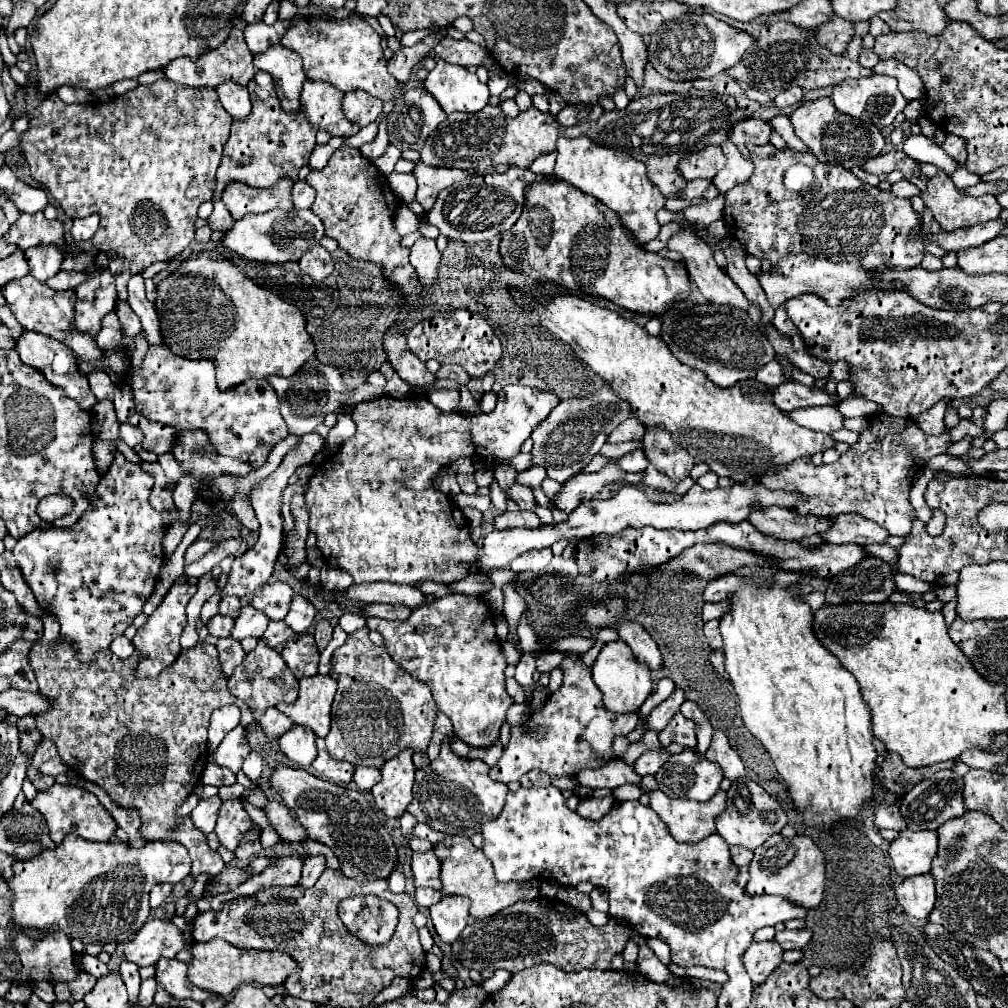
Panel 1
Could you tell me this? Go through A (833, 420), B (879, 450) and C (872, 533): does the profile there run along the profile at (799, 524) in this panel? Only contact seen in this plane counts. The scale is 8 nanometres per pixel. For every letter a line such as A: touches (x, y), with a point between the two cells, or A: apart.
A: apart
B: touches (811, 513)
C: touches (828, 526)

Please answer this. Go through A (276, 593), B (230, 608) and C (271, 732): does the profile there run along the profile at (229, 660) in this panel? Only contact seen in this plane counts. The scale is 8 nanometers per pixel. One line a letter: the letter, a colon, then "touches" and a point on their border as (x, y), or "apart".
A: apart
B: apart
C: apart

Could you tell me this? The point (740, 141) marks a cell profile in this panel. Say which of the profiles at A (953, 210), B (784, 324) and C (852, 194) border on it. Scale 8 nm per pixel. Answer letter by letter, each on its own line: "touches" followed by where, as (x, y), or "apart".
A: apart
B: apart
C: touches (756, 145)

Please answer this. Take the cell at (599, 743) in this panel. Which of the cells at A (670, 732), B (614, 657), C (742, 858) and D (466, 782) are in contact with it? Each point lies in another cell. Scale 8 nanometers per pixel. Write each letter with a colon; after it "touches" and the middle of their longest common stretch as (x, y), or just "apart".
A: apart
B: touches (602, 697)
C: apart
D: touches (495, 779)

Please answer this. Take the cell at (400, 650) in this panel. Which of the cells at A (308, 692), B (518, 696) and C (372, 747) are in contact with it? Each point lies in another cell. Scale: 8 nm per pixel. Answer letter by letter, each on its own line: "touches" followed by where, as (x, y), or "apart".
A: apart
B: touches (507, 691)
C: touches (413, 676)

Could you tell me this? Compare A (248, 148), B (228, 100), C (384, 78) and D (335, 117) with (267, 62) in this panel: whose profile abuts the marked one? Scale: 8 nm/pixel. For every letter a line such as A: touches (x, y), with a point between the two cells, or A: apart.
A: touches (276, 94)
B: apart
C: touches (299, 58)
D: touches (301, 95)

